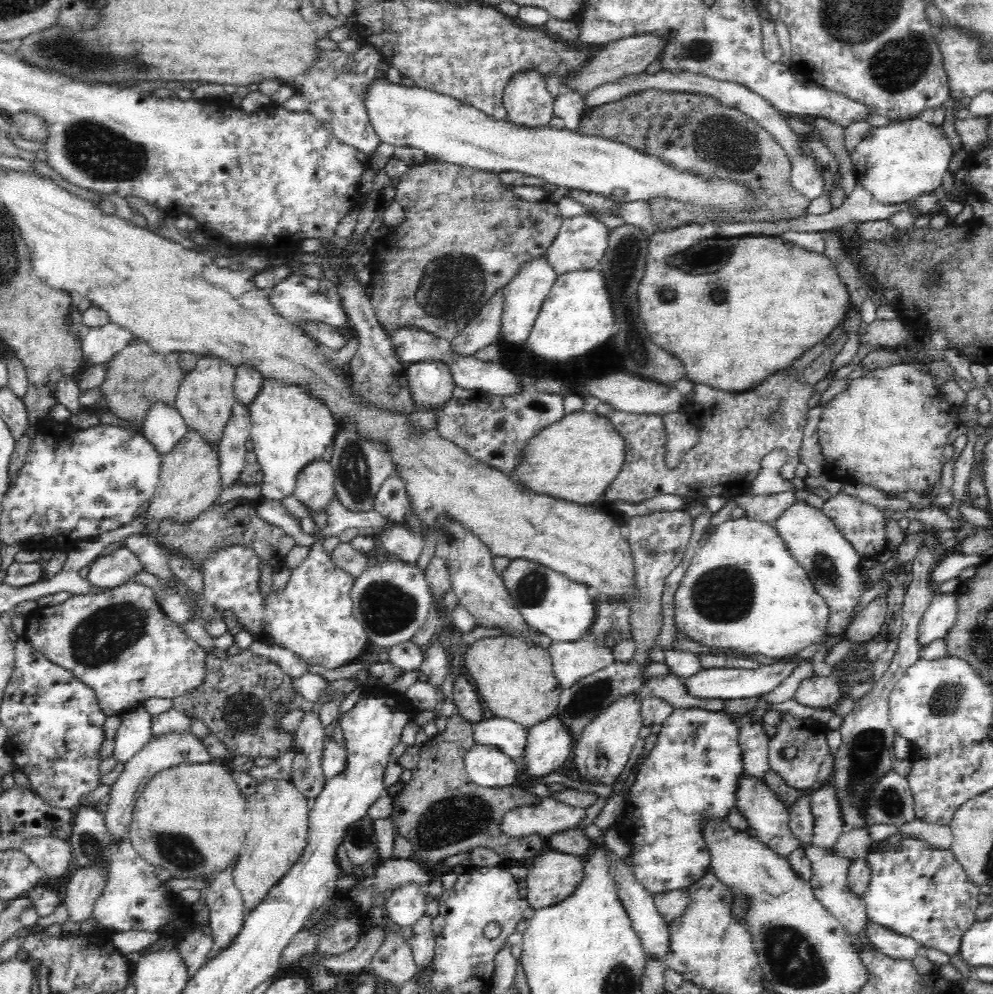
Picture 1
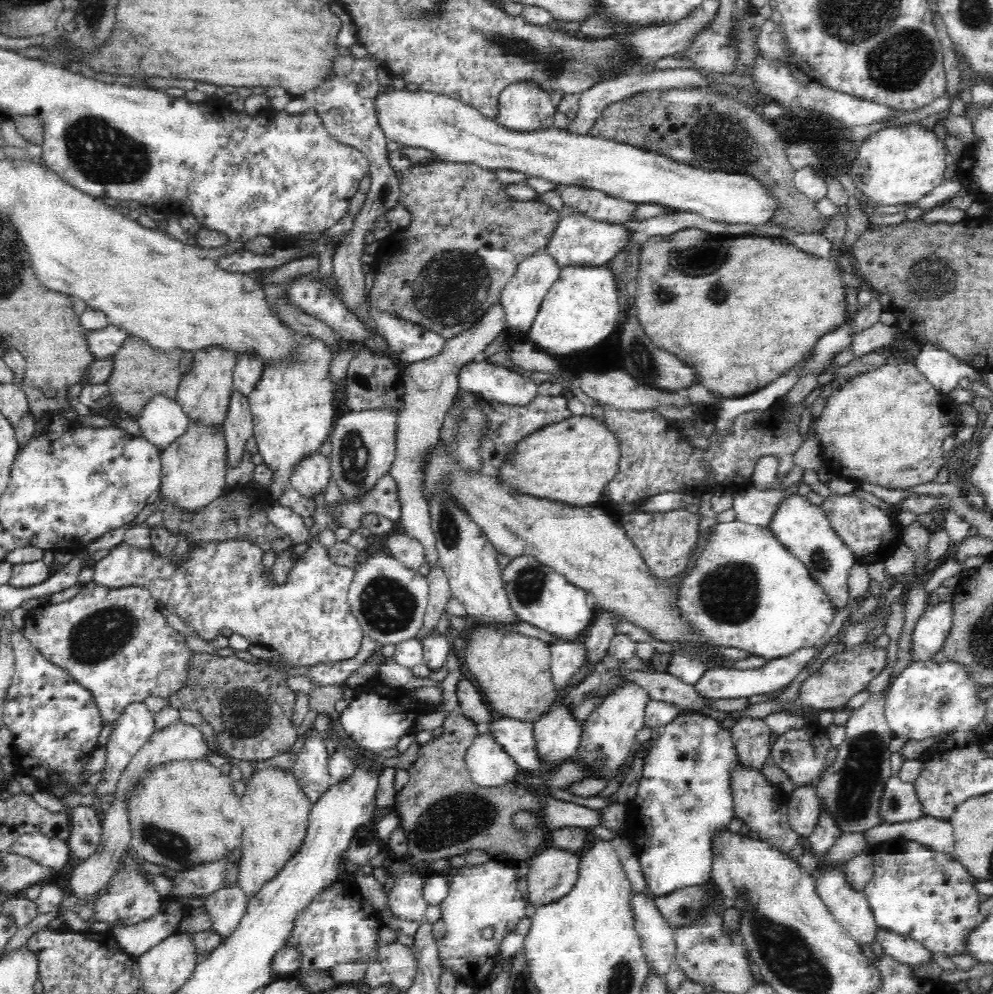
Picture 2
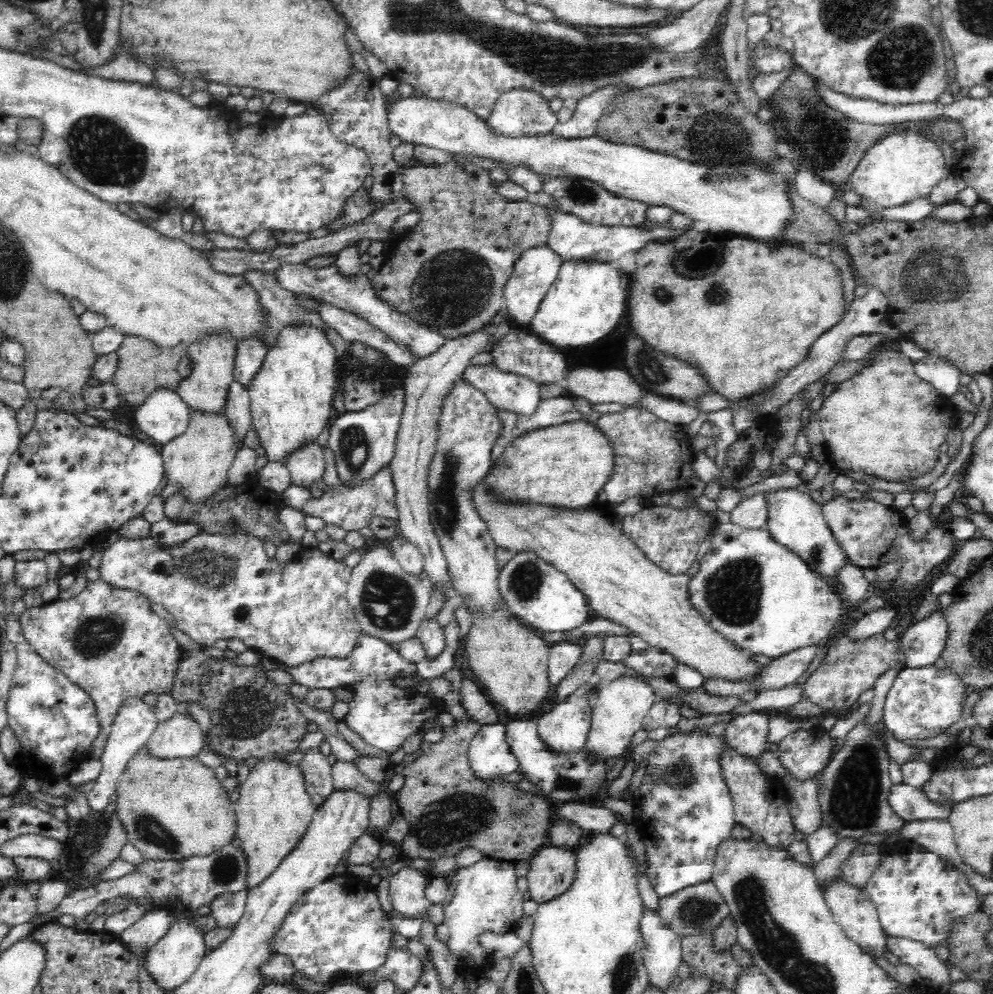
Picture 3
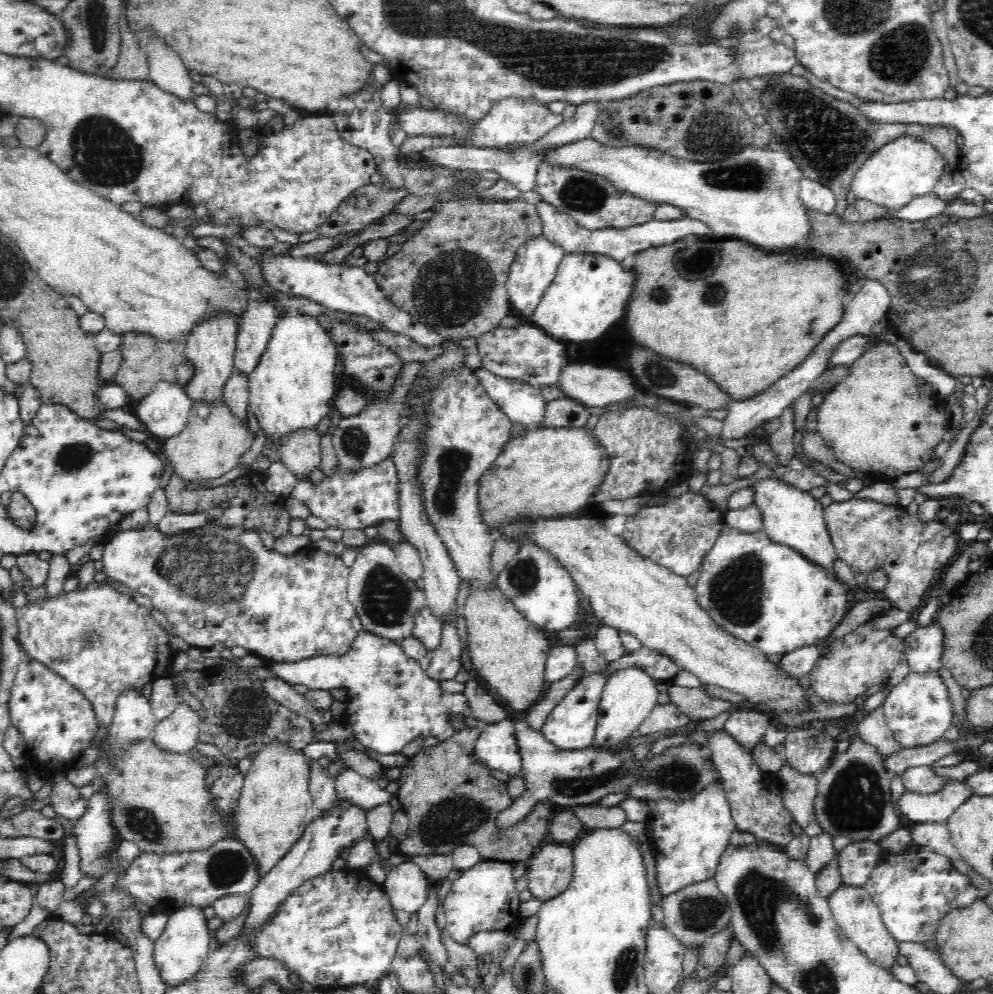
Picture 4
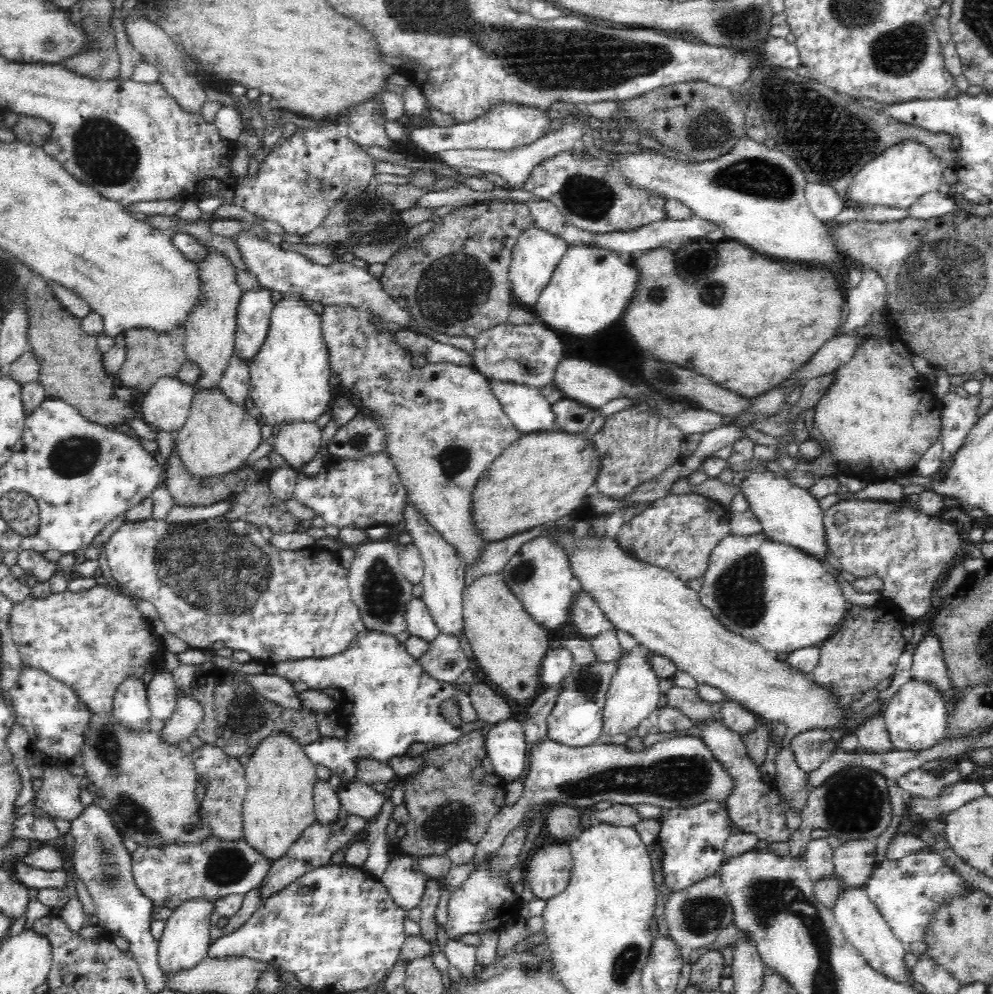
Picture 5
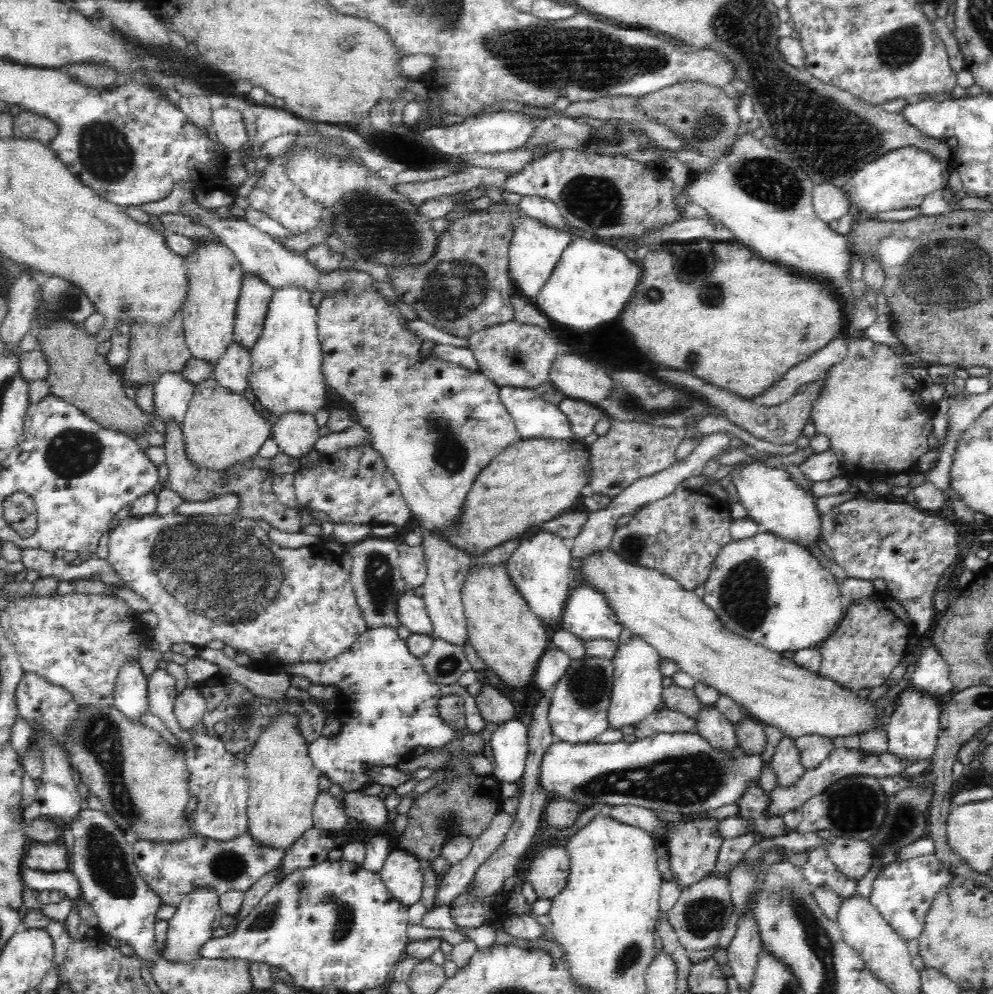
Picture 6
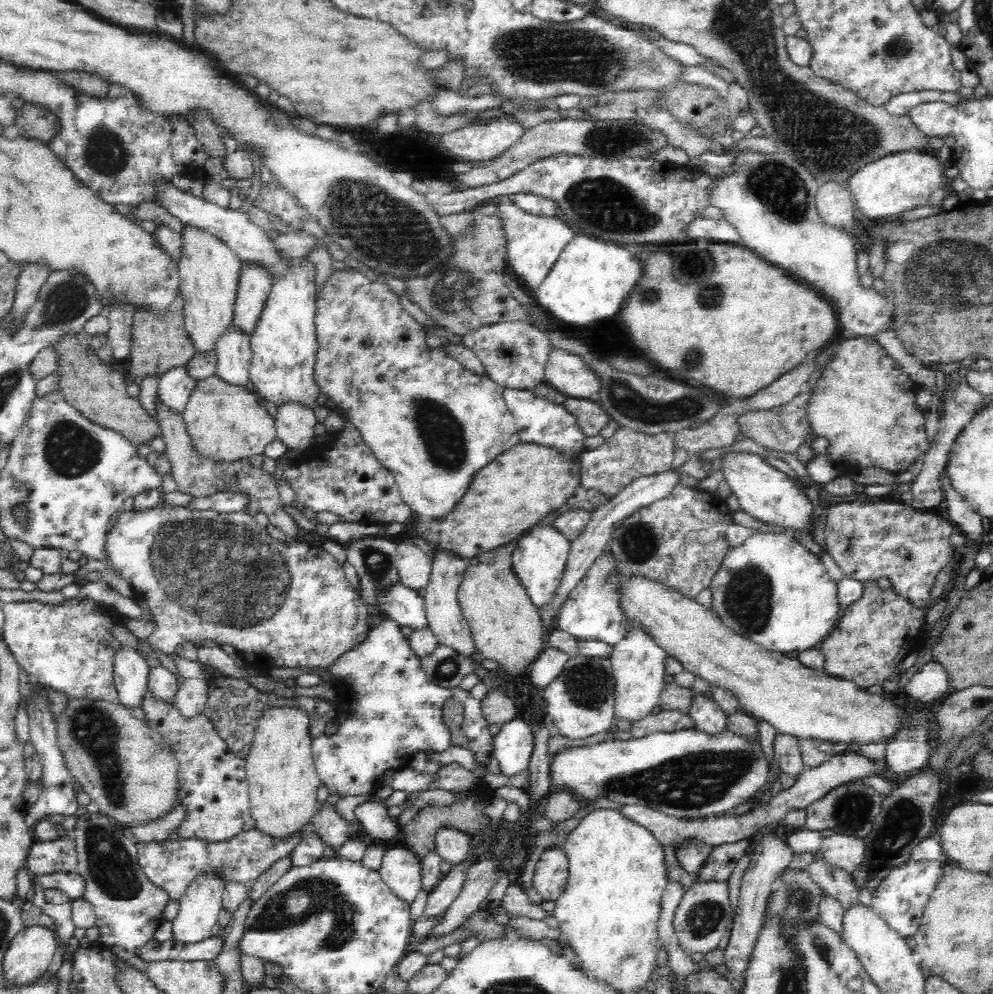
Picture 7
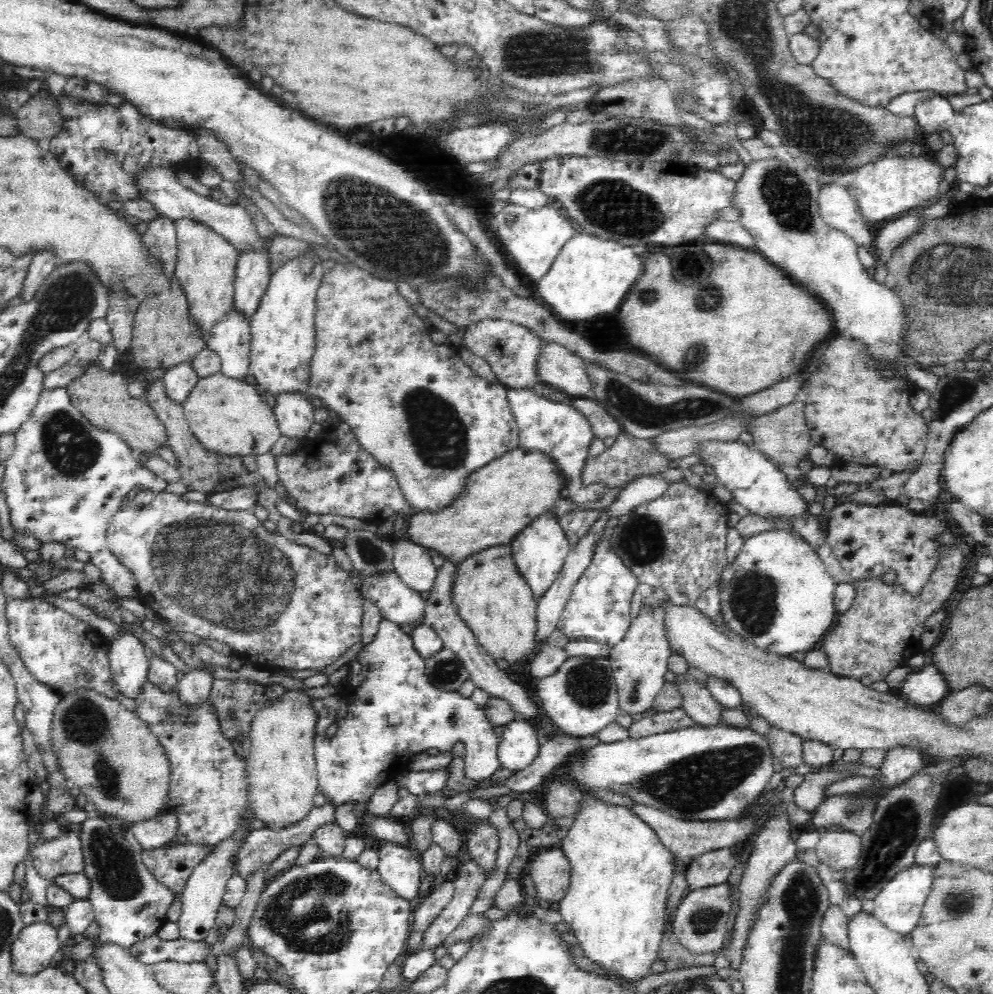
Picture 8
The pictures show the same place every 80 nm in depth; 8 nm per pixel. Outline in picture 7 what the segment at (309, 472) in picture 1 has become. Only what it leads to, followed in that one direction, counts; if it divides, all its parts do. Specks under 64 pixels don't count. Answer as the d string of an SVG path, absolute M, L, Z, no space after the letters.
M284 401L275 414L276 438L288 450L304 452L317 438L314 434L314 409L296 401Z

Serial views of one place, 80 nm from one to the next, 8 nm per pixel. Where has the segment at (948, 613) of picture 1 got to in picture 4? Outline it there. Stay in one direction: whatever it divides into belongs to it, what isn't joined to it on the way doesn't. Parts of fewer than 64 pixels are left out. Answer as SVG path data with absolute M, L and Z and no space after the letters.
M937 624L917 628L904 638L904 653L911 672L938 675L942 668L943 634Z

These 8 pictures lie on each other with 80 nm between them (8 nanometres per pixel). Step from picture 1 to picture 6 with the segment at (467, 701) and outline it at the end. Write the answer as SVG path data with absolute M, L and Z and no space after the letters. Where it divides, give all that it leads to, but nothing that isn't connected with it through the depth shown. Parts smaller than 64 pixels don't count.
M483 685L481 692L476 696L477 706L486 723L509 722L514 719L514 704L500 690L490 685Z

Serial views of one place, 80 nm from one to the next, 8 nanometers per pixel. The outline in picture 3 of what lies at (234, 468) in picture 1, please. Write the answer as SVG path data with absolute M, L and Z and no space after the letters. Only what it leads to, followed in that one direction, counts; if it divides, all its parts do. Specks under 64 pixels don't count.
M233 379L227 390L225 407L222 412L228 417L238 436L244 438L251 428L249 387Z

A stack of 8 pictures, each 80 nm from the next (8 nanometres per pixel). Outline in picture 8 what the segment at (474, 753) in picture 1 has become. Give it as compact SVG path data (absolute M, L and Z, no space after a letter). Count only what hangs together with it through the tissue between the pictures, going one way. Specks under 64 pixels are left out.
M513 721L505 726L497 749L502 767L516 772L528 768L539 752L536 732L526 721Z

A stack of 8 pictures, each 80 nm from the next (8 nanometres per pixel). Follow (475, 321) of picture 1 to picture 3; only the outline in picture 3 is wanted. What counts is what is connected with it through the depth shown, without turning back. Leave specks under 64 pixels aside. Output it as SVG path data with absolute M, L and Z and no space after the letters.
M500 312L488 328L470 334L466 337L448 339L445 344L437 348L430 356L417 360L406 369L404 380L404 410L397 432L395 453L389 462L395 483L395 503L398 513L399 534L411 542L422 553L424 559L423 573L428 576L431 592L439 592L445 600L452 592L452 575L448 571L448 563L444 551L436 536L432 520L429 515L427 497L427 472L430 461L434 456L434 445L437 437L437 420L442 399L450 390L451 384L470 366L471 359L484 351L488 340L496 334L494 330L504 320L508 320L504 312Z

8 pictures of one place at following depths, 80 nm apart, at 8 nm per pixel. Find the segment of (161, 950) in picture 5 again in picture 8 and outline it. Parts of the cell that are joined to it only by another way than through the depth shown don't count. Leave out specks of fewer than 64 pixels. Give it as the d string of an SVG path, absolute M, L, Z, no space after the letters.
M250 802L245 804L246 810L238 814L238 826L236 830L224 840L218 841L204 856L194 865L184 890L181 895L181 914L178 926L180 927L180 937L190 940L190 942L204 941L210 934L210 928L214 927L215 916L218 905L223 901L223 894L228 879L235 874L236 862L238 862L238 848L244 844L246 836L254 830L254 822L257 821L257 814L250 807Z

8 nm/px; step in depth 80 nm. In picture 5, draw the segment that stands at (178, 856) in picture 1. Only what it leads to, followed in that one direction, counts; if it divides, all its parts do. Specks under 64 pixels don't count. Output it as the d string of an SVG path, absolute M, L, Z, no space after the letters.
M90 712L90 720L87 721L87 732L83 734L84 744L79 748L80 758L82 758L82 768L84 774L91 784L94 784L97 792L101 797L106 798L108 802L107 814L111 817L114 827L121 833L122 836L132 838L138 845L146 846L162 846L165 844L193 843L201 841L202 839L212 837L210 836L210 829L206 825L202 825L200 816L198 815L199 805L195 802L195 790L197 786L197 776L192 765L190 756L173 744L167 744L163 736L151 730L146 729L130 729L124 725L120 720L114 717L113 712Z

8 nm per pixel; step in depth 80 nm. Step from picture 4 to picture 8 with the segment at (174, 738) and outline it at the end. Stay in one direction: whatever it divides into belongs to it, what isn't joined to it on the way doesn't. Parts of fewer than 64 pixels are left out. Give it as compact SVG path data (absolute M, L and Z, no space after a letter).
M191 668L182 680L177 682L181 699L185 704L202 704L209 698L213 688L214 674L206 668Z

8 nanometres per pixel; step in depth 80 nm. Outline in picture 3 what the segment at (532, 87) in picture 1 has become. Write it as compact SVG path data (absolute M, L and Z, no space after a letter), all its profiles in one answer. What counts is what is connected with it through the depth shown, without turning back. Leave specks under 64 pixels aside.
M513 90L504 92L495 102L492 112L485 120L488 132L499 139L514 139L551 134L558 122L557 114L549 107L549 101L543 100L532 91Z

